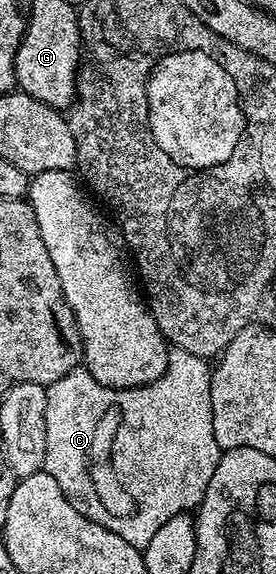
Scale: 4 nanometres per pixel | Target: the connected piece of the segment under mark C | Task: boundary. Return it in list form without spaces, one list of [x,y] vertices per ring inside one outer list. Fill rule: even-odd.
[[[171,347],[166,373],[160,378],[156,378],[156,382],[145,384],[139,388],[104,390],[104,385],[96,382],[96,378],[92,378],[92,374],[82,366],[72,369],[67,376],[48,385],[46,388],[46,462],[48,470],[52,474],[52,478],[56,478],[56,486],[60,486],[60,490],[64,490],[68,502],[72,502],[72,506],[76,506],[76,510],[80,510],[80,514],[84,514],[84,518],[92,518],[92,522],[104,526],[104,530],[112,530],[112,534],[120,534],[120,538],[124,538],[124,542],[141,550],[148,546],[148,542],[152,542],[152,534],[156,534],[156,530],[160,530],[160,526],[164,526],[164,522],[168,522],[168,518],[181,512],[189,513],[191,510],[197,509],[198,503],[202,501],[208,490],[208,482],[212,482],[212,474],[216,471],[218,460],[223,454],[223,449],[219,448],[216,440],[212,440],[212,433],[214,433],[212,430],[212,404],[208,404],[211,371],[211,365],[203,357],[188,354],[188,350]]]

